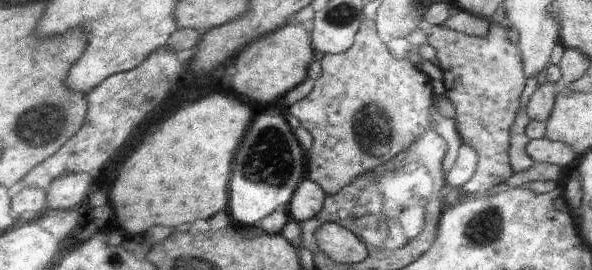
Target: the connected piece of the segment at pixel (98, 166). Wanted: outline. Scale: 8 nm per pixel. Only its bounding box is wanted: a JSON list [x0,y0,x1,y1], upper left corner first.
[22,46,183,191]

